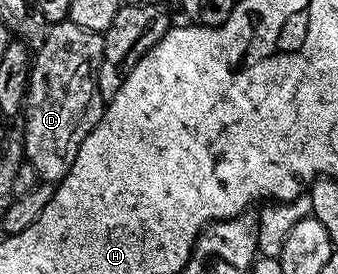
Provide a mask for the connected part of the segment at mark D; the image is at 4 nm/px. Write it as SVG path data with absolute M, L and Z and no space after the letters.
M68 19L53 22L47 29L50 30L47 31L42 46L39 47L38 53L36 49L33 54L30 66L30 86L26 88L24 157L43 182L58 183L72 167L76 159L76 151L80 151L80 143L84 143L86 136L102 118L104 98L98 90L96 74L98 64L102 61L104 43L102 42L103 34L93 33L84 27L76 27L76 23Z

